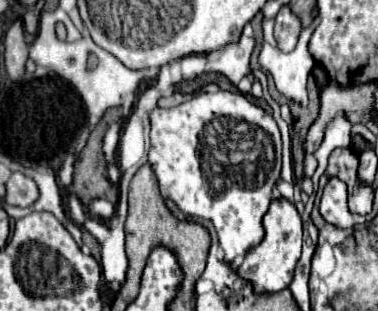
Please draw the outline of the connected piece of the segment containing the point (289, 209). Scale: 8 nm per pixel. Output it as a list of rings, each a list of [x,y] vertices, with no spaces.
[[[285,197],[273,199],[269,203],[269,211],[263,215],[263,227],[265,227],[265,239],[261,239],[261,243],[257,243],[257,247],[253,247],[253,251],[245,255],[245,261],[237,271],[243,279],[253,283],[255,291],[275,293],[289,287],[295,265],[301,257],[301,237],[303,237],[301,215],[295,209],[295,205]]]

